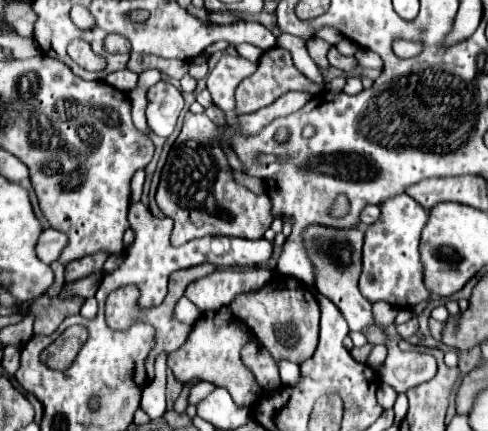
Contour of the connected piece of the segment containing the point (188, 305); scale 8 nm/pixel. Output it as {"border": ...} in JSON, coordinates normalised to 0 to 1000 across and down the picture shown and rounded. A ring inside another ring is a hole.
{"border":[[[373,687],[357,715],[357,742],[373,747],[373,752],[398,752],[406,738],[410,738],[410,719],[402,719],[393,710],[393,701]]]}

